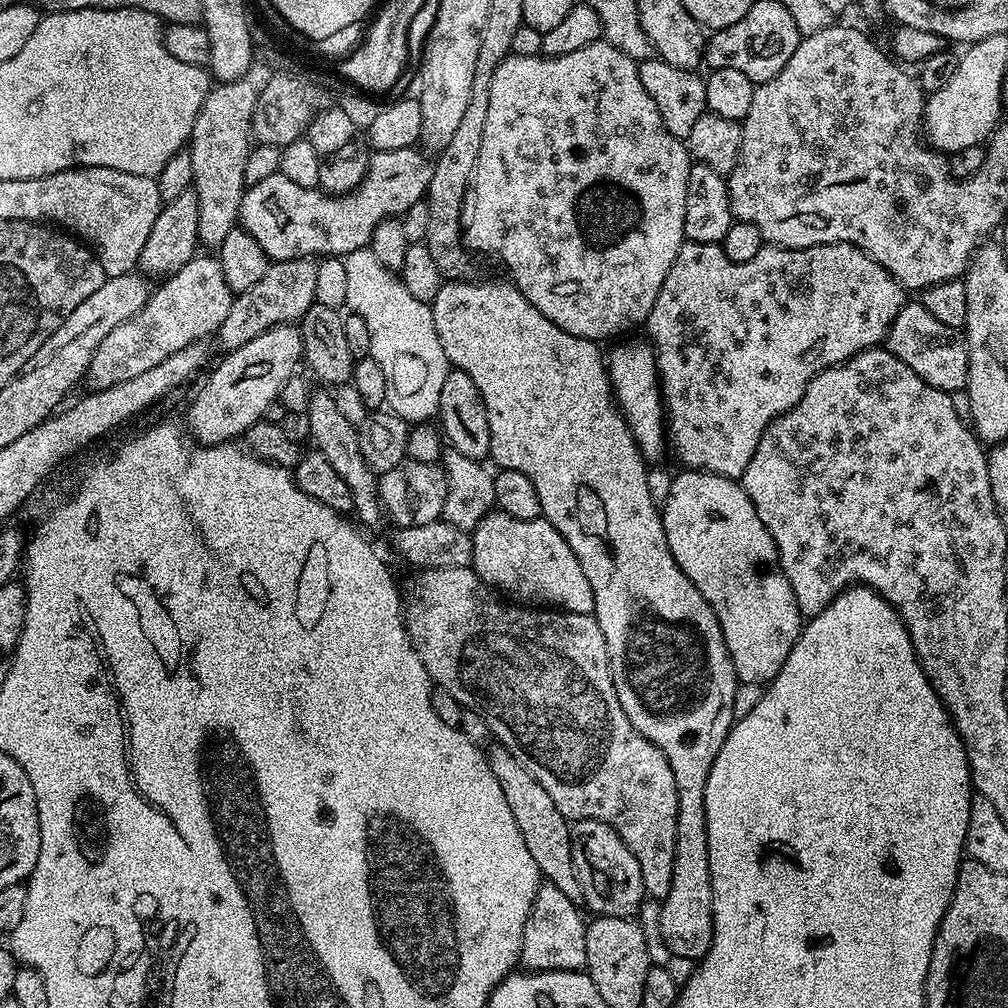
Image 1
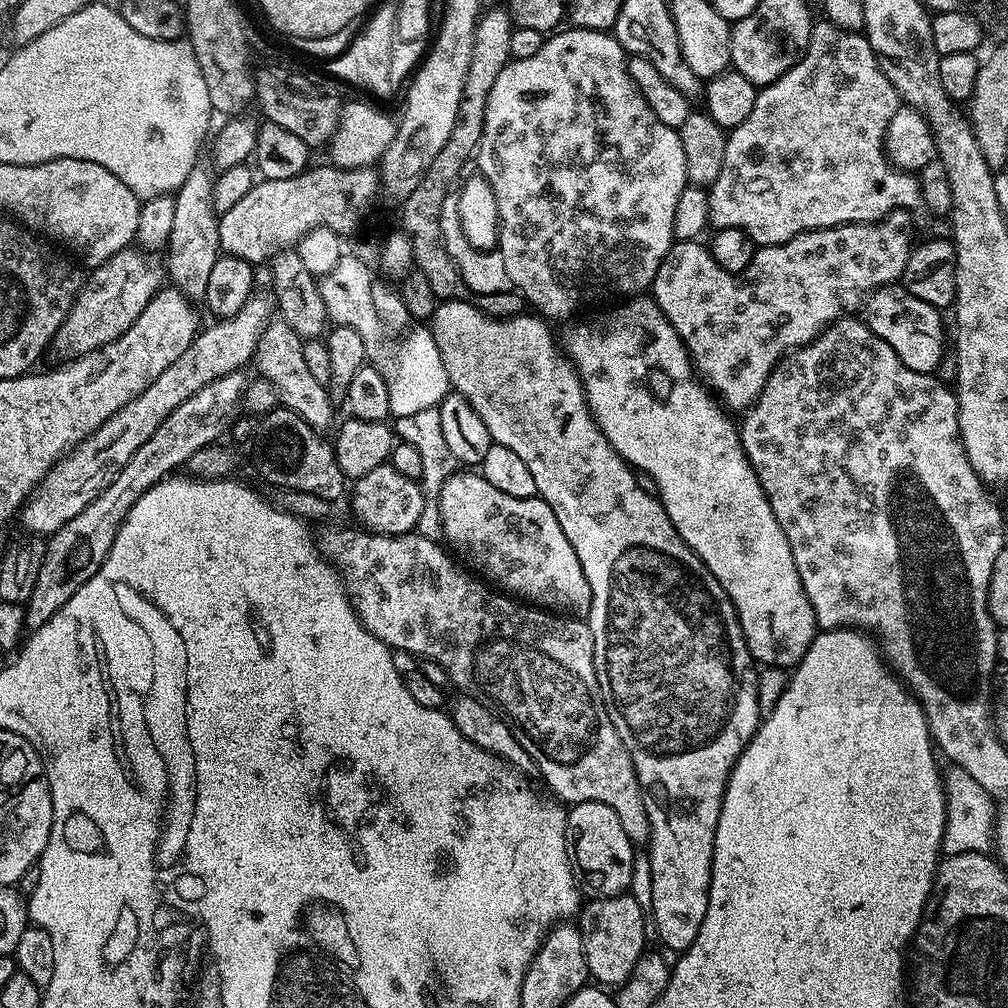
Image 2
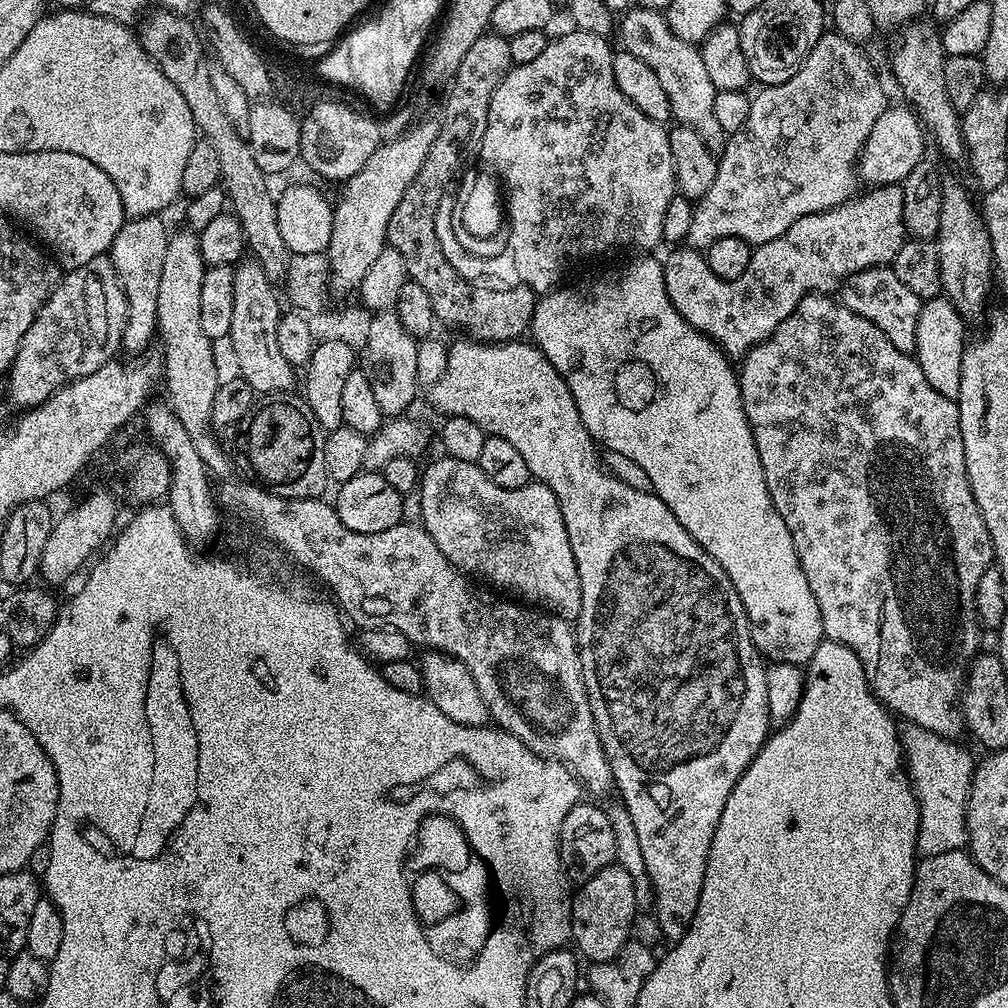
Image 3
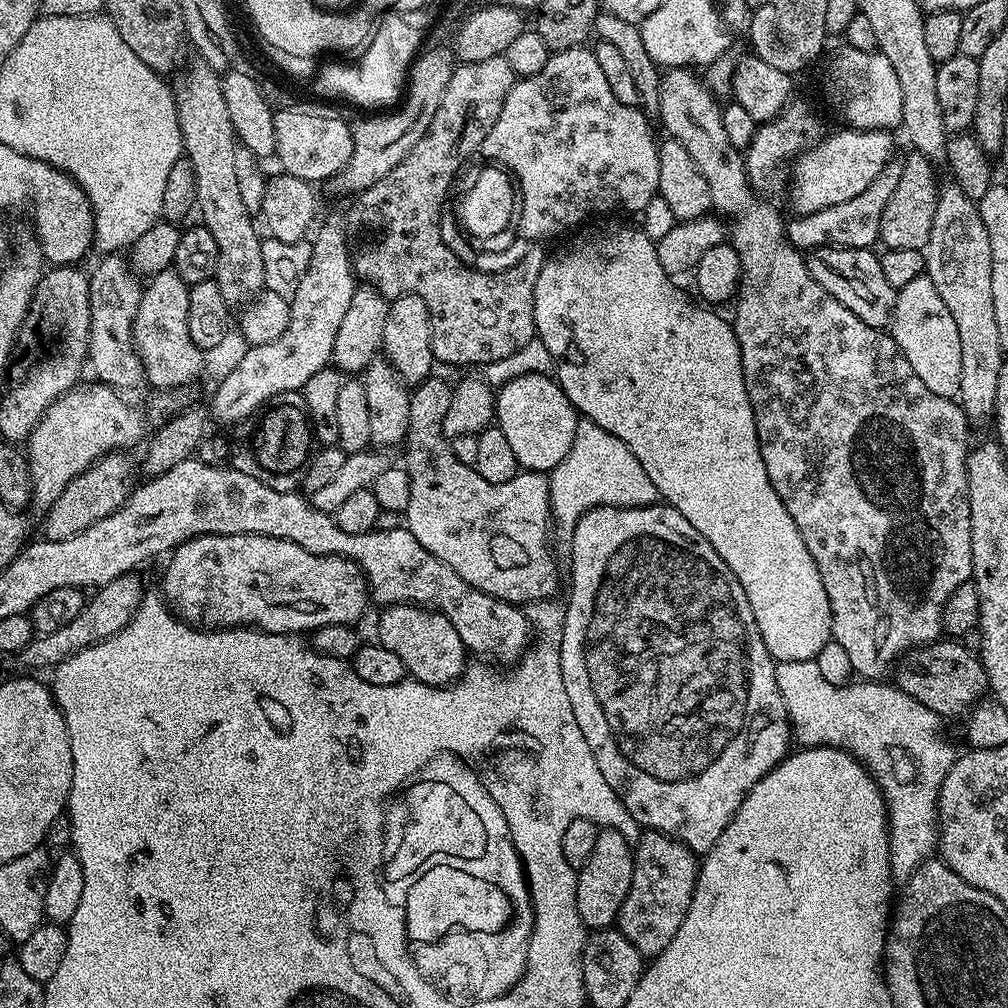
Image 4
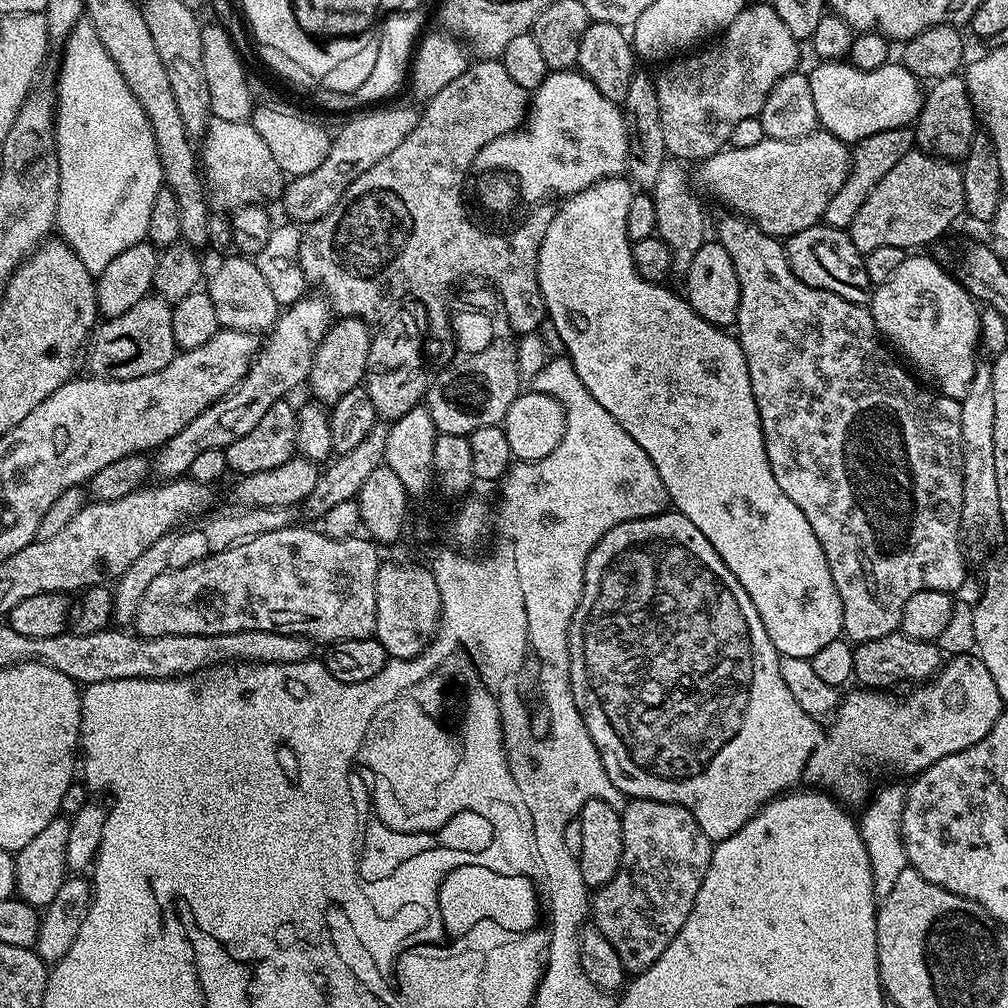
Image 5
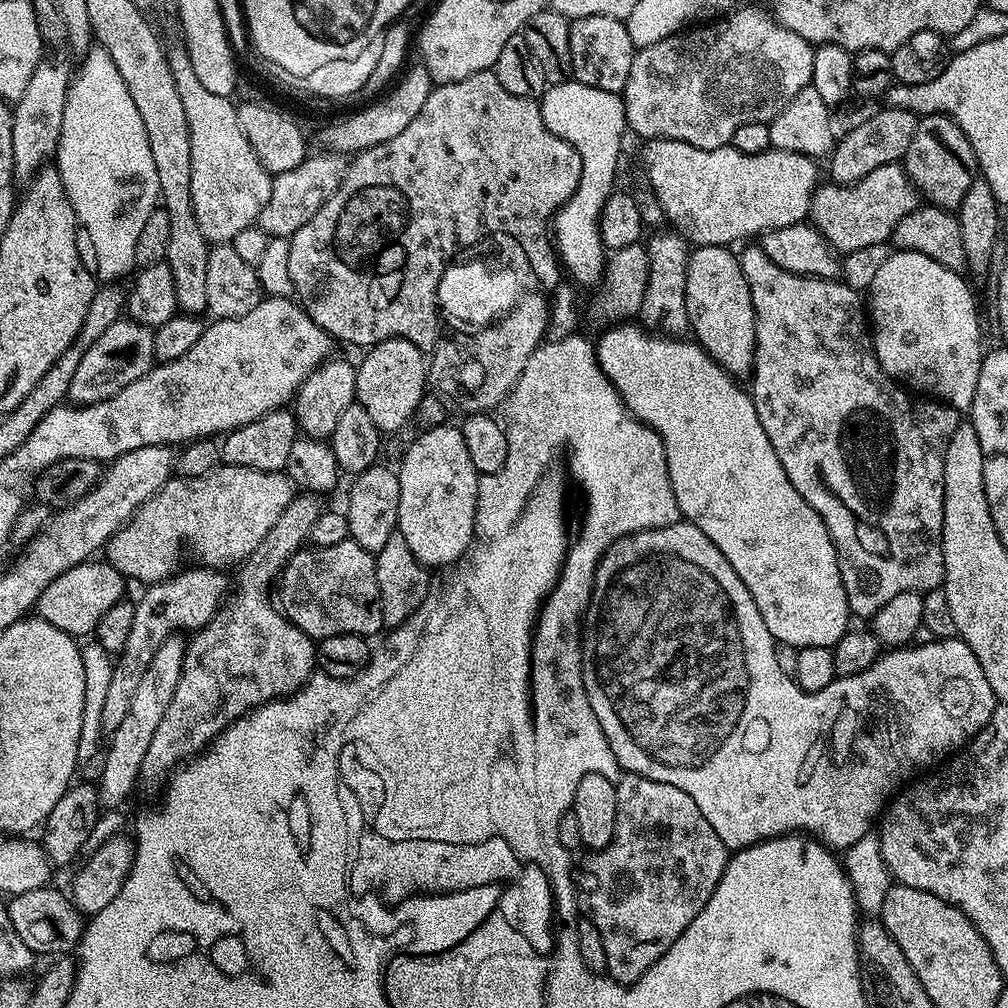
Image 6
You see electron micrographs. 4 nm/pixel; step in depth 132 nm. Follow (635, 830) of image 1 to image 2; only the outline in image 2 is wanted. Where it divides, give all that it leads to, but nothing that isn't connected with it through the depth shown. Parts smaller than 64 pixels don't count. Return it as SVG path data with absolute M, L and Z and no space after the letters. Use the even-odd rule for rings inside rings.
M362 530L362 533L348 532L336 540L334 563L345 582L356 615L364 623L366 630L370 630L370 634L374 634L374 638L378 638L397 653L409 652L412 656L420 656L421 661L432 660L438 666L442 666L442 670L448 675L451 687L457 688L457 693L477 700L482 706L489 708L497 718L503 720L504 725L510 730L510 734L514 734L514 738L518 738L518 746L522 746L522 750L526 750L529 761L533 765L536 763L537 770L544 775L544 780L548 783L549 790L557 796L557 798L555 797L557 801L565 800L565 805L568 806L582 802L602 802L606 806L610 806L610 810L614 810L614 814L618 814L618 822L622 822L622 830L626 830L626 838L630 838L633 845L644 846L649 843L652 830L651 820L646 814L644 805L644 792L636 777L634 762L630 758L622 738L618 738L618 730L614 730L614 722L610 722L610 714L598 686L598 674L594 670L594 638L583 619L546 612L535 606L529 606L527 603L517 602L515 599L493 590L483 579L477 578L467 567L457 563L439 543L430 541L429 538L424 538L415 531L407 532L404 536L382 536L368 530Z

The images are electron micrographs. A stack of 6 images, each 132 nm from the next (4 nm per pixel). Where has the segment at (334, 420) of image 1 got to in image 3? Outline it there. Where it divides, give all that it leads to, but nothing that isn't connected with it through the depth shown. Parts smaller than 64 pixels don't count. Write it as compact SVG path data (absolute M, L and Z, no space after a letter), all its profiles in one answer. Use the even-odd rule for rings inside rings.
M254 258L237 263L235 269L234 319L230 321L227 339L232 340L232 352L240 367L239 379L245 380L256 394L291 393L295 384L297 387L298 372L278 346L278 322L282 307L280 308L280 300L276 297L277 285L266 278L266 270L262 270L262 266Z

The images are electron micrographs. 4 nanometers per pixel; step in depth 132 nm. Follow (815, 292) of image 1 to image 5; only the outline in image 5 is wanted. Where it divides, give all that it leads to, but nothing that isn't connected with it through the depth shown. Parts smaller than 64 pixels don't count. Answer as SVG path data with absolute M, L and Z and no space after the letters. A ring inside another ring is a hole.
M911 127L895 128L894 130L882 130L882 134L870 134L870 138L862 138L850 152L850 171L846 182L842 182L842 190L830 198L824 211L823 223L832 228L847 229L854 222L854 214L862 207L862 202L870 198L870 190L890 174L891 168L906 158L908 152L913 151L916 143L916 134Z

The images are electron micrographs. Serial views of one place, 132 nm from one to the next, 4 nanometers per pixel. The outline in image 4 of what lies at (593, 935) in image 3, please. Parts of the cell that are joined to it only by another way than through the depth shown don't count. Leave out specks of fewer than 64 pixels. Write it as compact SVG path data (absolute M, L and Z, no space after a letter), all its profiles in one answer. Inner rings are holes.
M601 827L597 831L588 864L579 868L576 874L578 918L585 929L599 930L615 925L622 902L626 902L626 894L630 890L634 874L633 855L634 848L627 836L618 834L618 830L613 828Z

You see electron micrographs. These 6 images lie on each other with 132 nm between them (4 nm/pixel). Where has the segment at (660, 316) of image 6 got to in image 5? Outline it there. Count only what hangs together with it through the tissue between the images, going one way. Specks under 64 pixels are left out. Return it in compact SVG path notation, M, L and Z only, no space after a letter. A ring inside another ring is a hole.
M668 158L659 171L657 184L650 190L656 215L656 235L666 242L672 255L672 272L676 274L686 274L690 270L694 254L698 254L698 250L706 242L704 208L696 197L697 189L690 179L690 172L684 168L687 167L681 161Z

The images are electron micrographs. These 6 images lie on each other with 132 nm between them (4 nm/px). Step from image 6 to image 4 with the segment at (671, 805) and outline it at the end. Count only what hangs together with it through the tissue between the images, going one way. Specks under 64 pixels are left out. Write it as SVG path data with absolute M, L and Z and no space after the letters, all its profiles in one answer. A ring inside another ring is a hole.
M645 831L635 841L632 858L634 874L626 902L618 914L615 927L645 958L654 958L670 946L670 938L678 934L686 910L690 910L692 895L698 875L697 853L690 851L683 840L668 836L665 832Z

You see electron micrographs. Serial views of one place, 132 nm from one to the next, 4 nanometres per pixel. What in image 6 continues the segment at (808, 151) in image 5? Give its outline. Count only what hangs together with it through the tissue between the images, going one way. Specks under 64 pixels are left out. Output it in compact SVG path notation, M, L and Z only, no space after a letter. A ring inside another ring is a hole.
M650 140L643 146L644 153L640 160L644 163L647 187L657 196L665 221L689 245L732 246L735 240L744 240L747 236L756 238L775 228L801 223L812 211L812 195L818 187L818 179L816 180L817 161L811 156L775 150L762 154L742 154L731 146L702 150L681 140Z

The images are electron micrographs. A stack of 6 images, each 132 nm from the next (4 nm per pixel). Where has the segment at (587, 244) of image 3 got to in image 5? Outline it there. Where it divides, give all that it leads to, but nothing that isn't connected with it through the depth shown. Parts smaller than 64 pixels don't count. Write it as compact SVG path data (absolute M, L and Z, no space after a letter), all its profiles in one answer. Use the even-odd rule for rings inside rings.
M569 70L567 72L549 71L548 77L542 82L542 86L534 89L530 96L528 105L528 115L523 125L510 134L502 134L498 138L494 138L494 142L486 142L486 146L482 146L482 150L478 150L475 171L480 174L489 172L503 172L512 177L519 195L524 196L532 204L540 204L543 200L552 200L555 196L559 198L567 198L578 194L582 190L586 190L590 186L594 186L600 180L605 180L611 176L624 176L627 166L627 150L628 150L628 130L627 123L624 121L624 114L621 105L610 102L610 98L606 98L606 94L598 91L598 86L594 86L594 82L590 82L590 78L586 78L579 70Z

